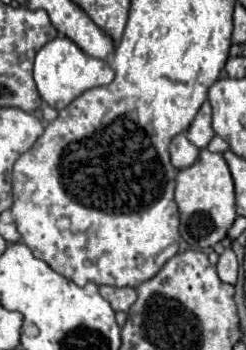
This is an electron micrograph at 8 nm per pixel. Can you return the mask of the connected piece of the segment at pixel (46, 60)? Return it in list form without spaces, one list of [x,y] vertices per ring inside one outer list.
[[[55,37],[53,41],[49,41],[47,45],[43,45],[39,49],[39,53],[35,57],[33,75],[35,75],[35,83],[37,83],[37,89],[43,97],[43,101],[47,105],[55,107],[57,111],[65,109],[83,91],[101,87],[101,85],[109,85],[113,81],[113,69],[107,61],[89,57],[67,37]]]

